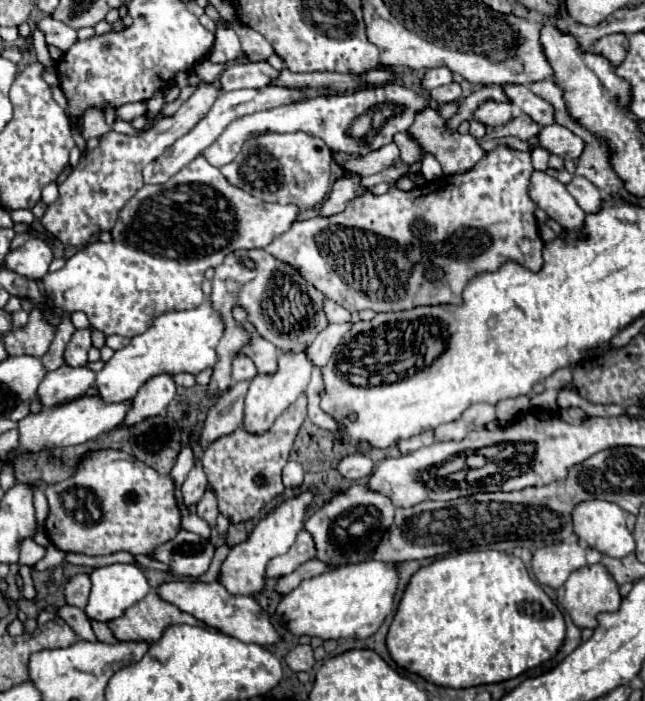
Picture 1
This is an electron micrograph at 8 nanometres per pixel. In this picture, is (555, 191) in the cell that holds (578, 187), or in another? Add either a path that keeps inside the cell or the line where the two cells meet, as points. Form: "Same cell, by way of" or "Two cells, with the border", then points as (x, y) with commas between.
Two cells, with the border (566, 186), (569, 194), (577, 200), (577, 204), (587, 214)

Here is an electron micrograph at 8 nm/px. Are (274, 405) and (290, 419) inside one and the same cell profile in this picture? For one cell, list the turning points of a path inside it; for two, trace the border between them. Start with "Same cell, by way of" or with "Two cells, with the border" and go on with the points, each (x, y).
Two cells, with the border (242, 423), (247, 432), (252, 432), (253, 434), (266, 432), (273, 425), (273, 422), (294, 401), (297, 401), (299, 396), (306, 393)

